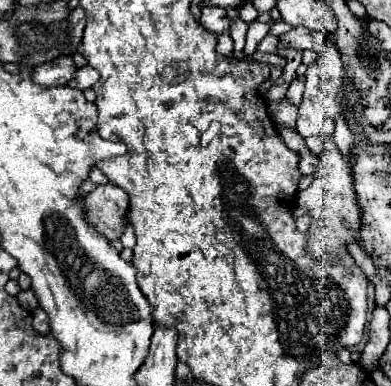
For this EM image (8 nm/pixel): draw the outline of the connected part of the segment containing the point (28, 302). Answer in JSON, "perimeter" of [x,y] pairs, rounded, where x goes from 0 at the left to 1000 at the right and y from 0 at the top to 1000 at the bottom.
{"perimeter":[[[72,749],[72,754],[51,754],[46,759],[46,780],[51,780],[51,790],[66,801],[87,801],[87,795],[97,795],[97,775],[92,775],[92,759],[82,754],[82,749]]]}

